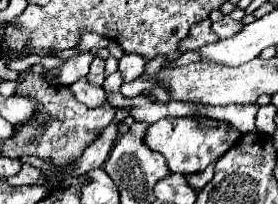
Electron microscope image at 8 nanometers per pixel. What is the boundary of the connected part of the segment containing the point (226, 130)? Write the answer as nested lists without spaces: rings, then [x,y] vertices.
[[[164,117],[148,127],[146,145],[166,157],[170,171],[188,175],[204,171],[210,163],[218,161],[218,157],[224,155],[240,137],[242,133],[226,121],[210,117]]]

